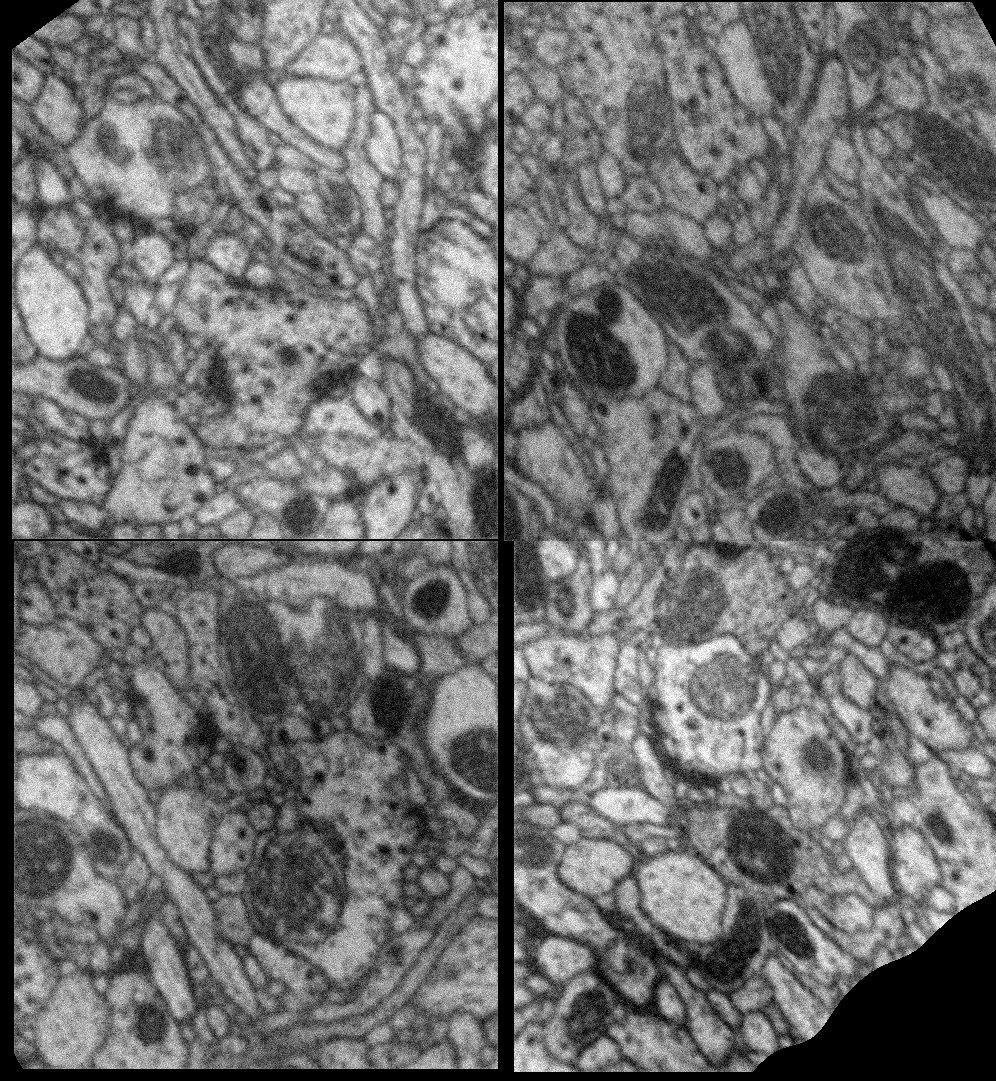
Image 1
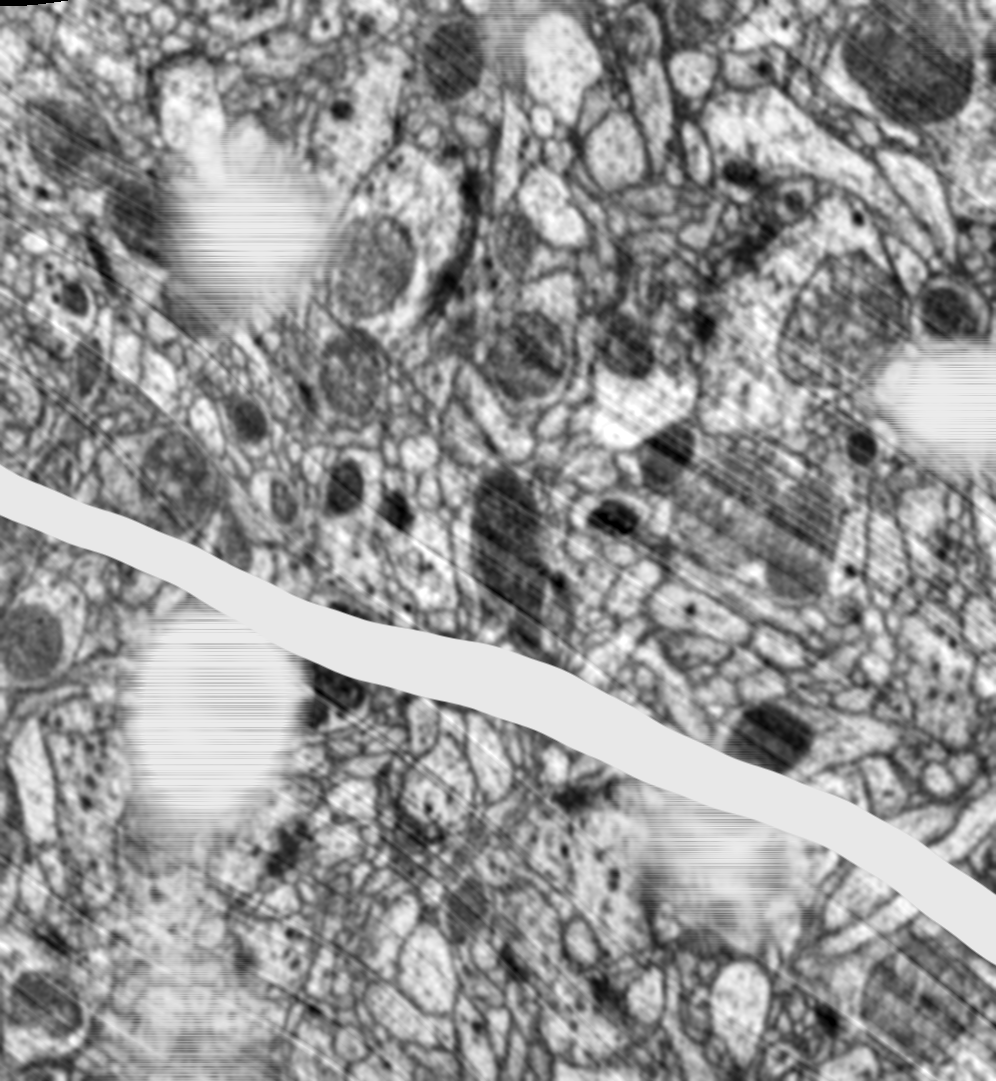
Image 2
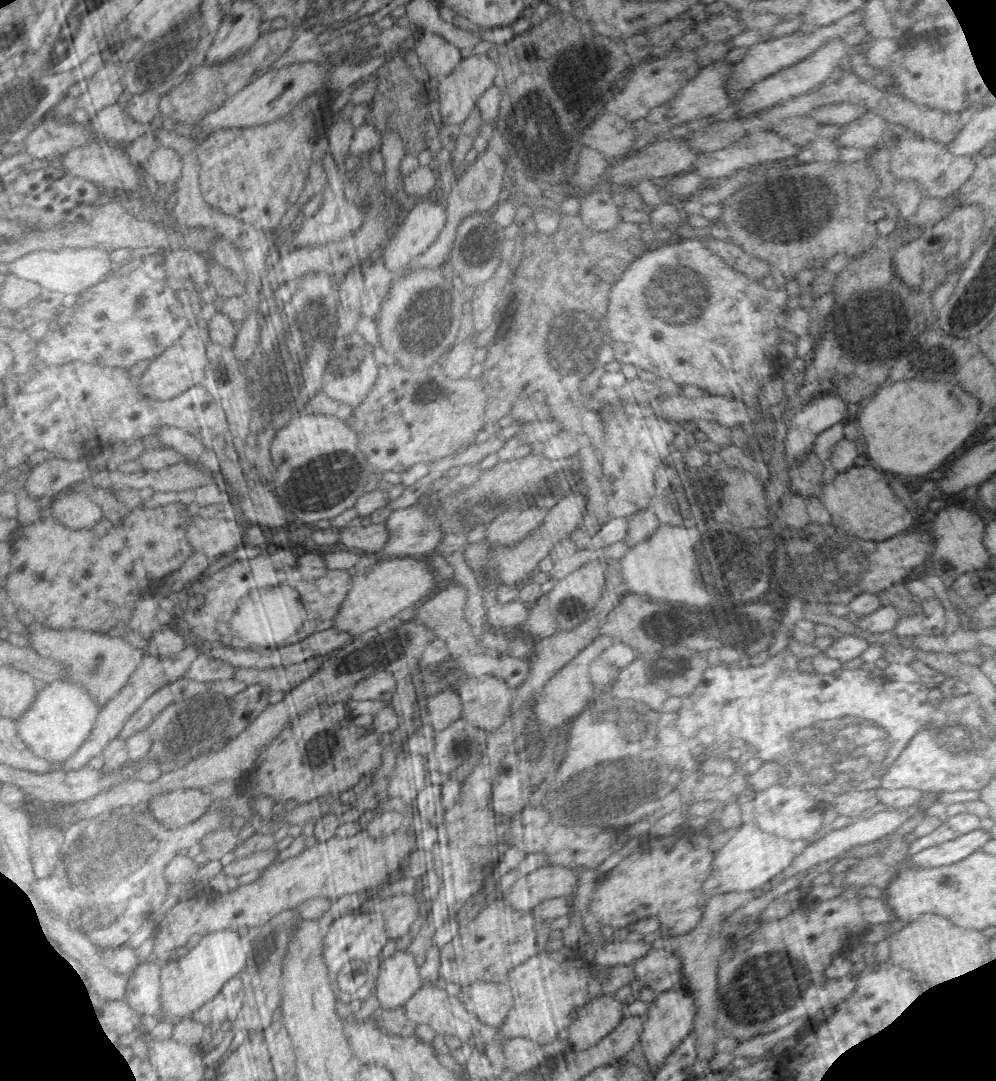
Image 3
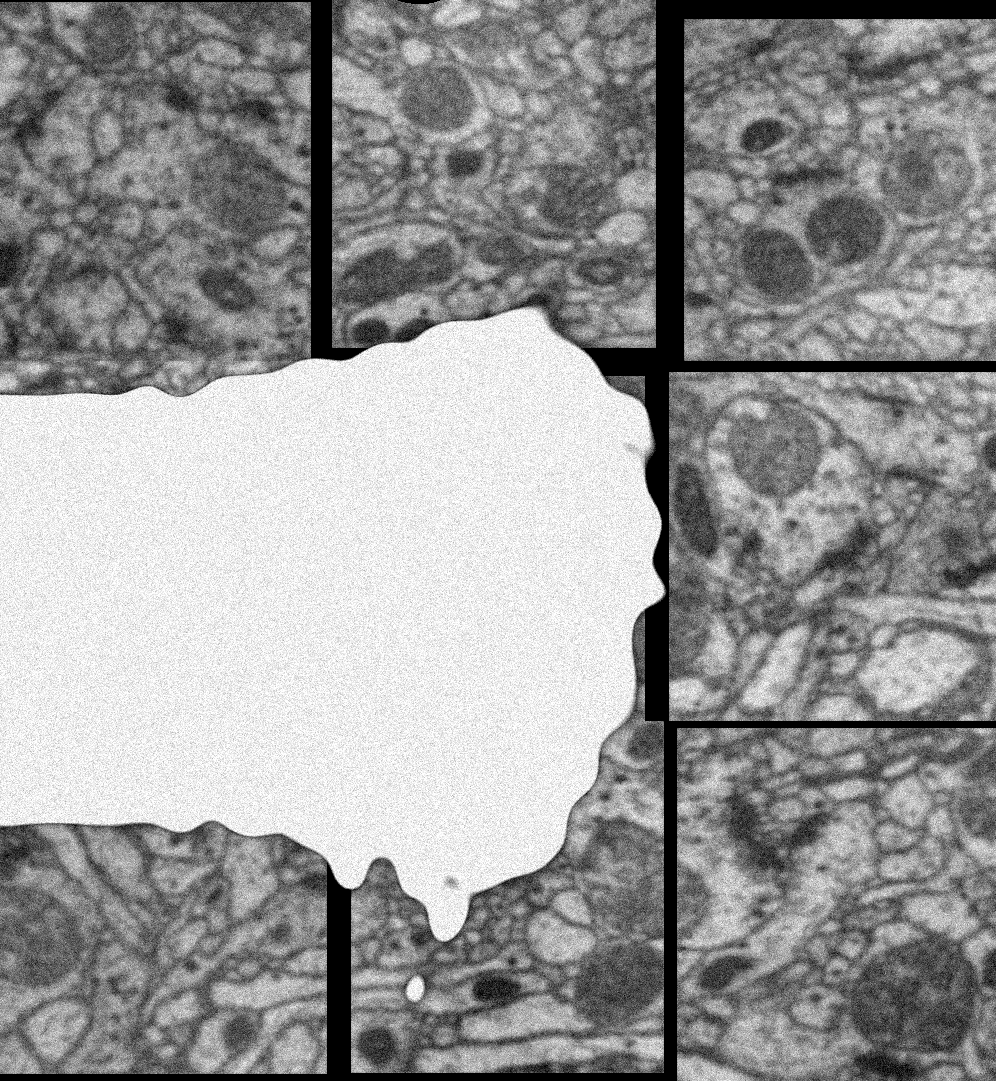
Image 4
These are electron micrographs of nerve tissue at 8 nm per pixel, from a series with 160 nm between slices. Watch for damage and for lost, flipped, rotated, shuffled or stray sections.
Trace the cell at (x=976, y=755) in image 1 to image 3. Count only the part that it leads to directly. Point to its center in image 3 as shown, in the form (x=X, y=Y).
(x=805, y=77)

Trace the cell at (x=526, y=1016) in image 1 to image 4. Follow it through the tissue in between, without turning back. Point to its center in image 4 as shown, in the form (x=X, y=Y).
(x=893, y=837)

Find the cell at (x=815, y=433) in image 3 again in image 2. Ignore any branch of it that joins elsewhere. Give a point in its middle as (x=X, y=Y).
(x=549, y=203)

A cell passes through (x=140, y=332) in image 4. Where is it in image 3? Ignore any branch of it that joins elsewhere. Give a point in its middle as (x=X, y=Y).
(x=76, y=511)

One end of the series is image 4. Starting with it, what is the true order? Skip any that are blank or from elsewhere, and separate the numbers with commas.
4, 2, 1, 3

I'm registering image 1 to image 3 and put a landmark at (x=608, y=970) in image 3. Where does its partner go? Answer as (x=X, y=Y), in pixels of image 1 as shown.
(x=81, y=702)

